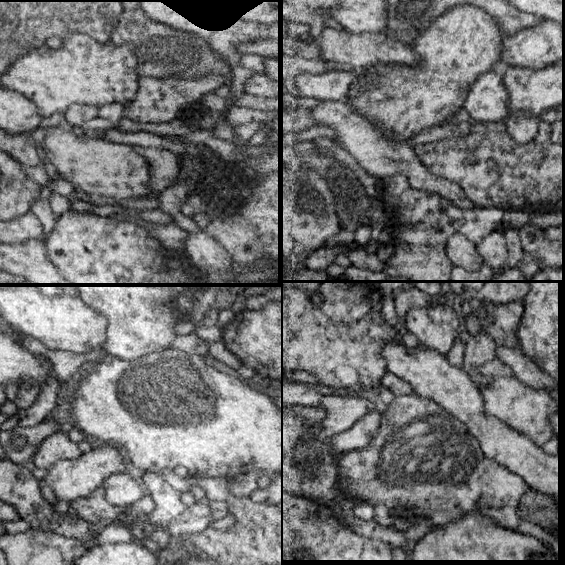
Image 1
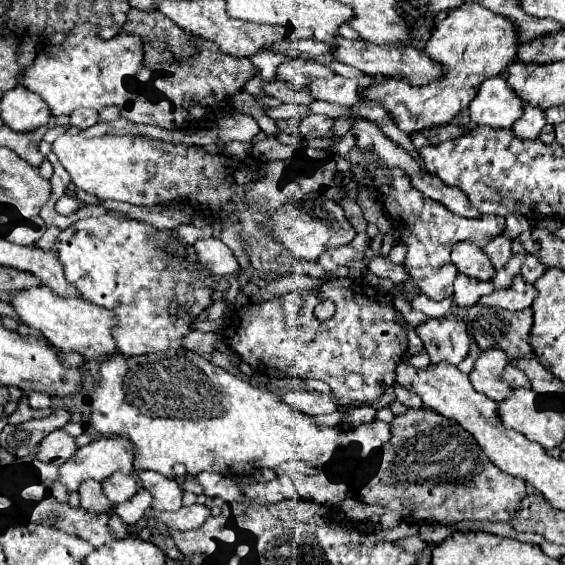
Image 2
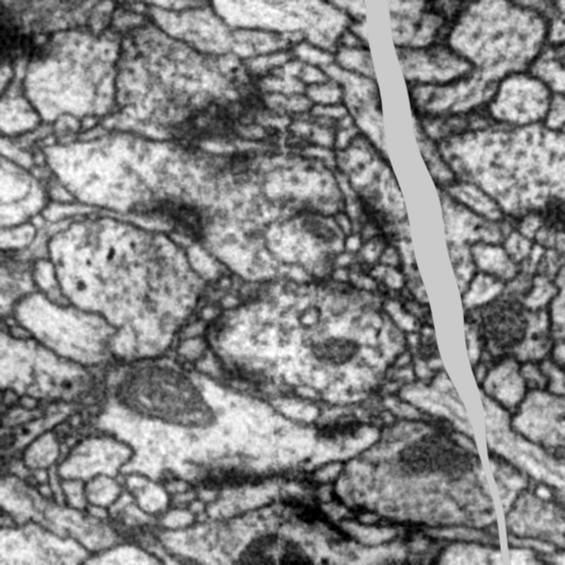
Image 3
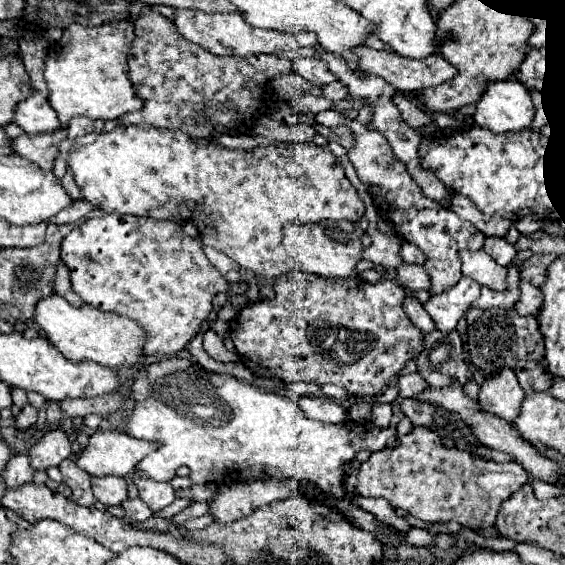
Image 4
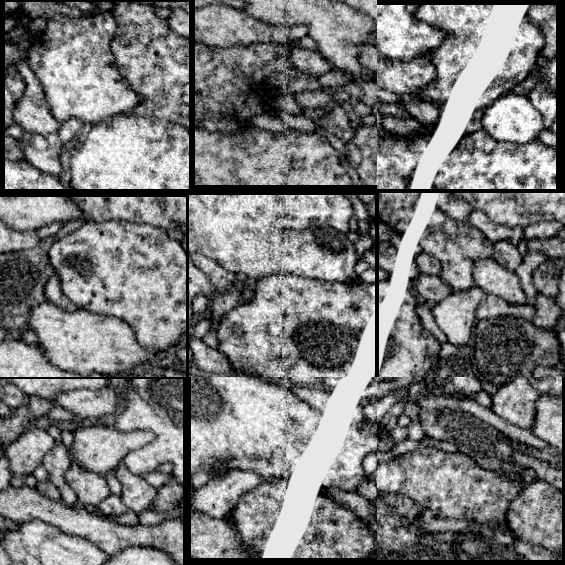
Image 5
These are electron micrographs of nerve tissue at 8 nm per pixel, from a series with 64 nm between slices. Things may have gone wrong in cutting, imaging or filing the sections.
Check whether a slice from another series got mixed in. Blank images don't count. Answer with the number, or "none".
none

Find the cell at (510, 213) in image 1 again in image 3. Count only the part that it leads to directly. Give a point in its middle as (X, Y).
(531, 224)

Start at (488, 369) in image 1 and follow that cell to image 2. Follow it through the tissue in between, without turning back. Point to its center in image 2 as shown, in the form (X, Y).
(511, 376)

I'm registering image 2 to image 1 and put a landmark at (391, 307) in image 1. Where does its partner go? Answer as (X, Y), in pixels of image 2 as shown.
(398, 313)

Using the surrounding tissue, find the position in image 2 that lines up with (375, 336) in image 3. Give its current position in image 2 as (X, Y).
(388, 333)

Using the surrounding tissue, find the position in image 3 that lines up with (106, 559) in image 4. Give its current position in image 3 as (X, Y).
(95, 561)

